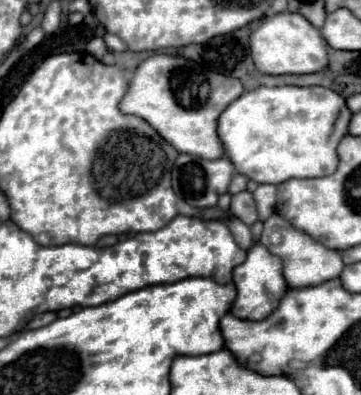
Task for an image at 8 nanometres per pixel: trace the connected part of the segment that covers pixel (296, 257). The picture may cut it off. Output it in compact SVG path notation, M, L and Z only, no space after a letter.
M272 215L264 221L264 231L260 235L260 243L268 247L270 253L282 257L284 261L284 277L290 289L294 287L316 287L318 283L324 283L326 279L336 279L342 269L342 255L306 235L304 231L298 231L296 227L290 227L290 221L282 219L280 215Z

